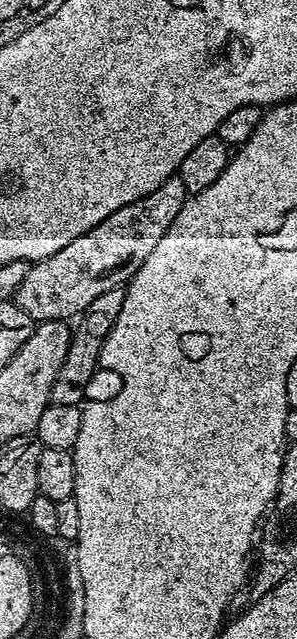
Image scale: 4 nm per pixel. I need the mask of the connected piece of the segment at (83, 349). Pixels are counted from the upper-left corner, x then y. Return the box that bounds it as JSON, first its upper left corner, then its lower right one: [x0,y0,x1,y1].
[50,286,125,406]

